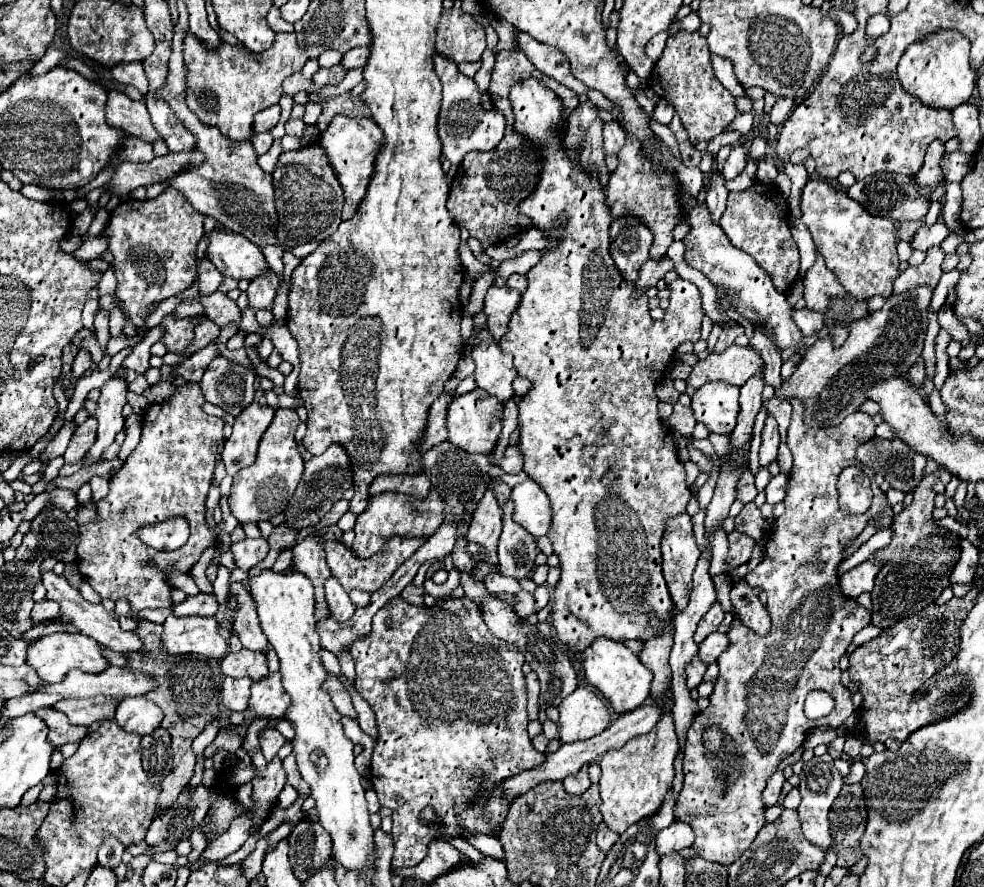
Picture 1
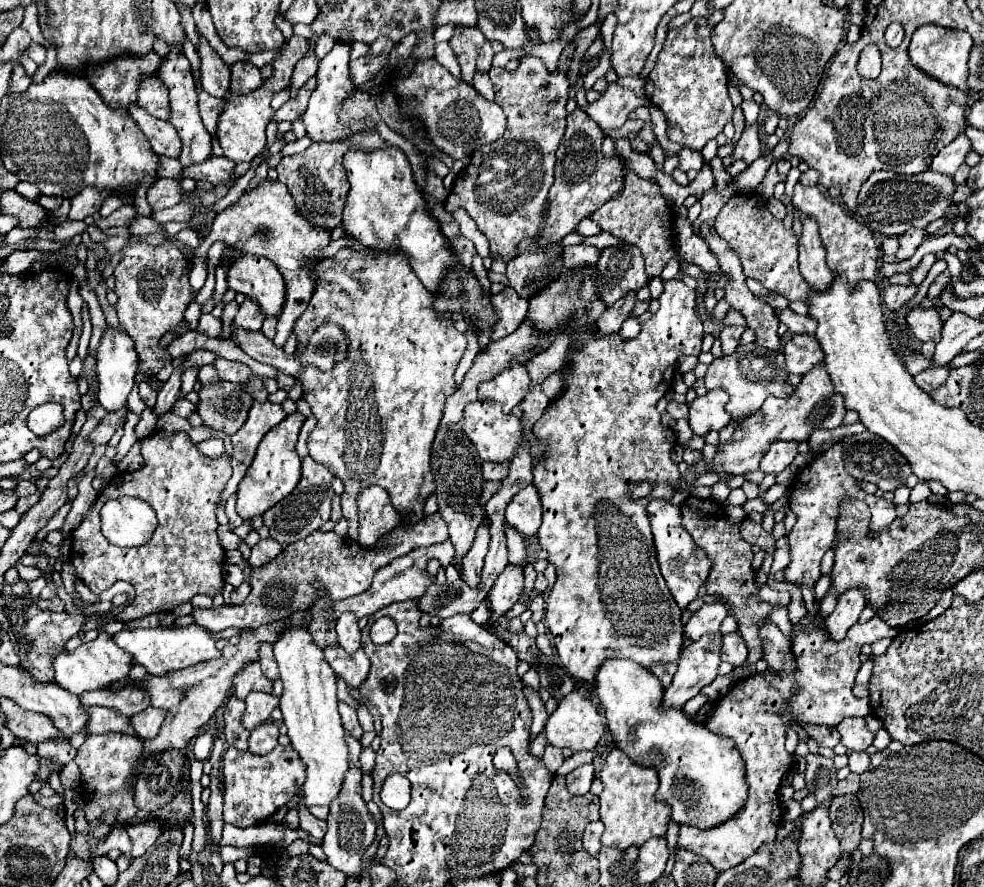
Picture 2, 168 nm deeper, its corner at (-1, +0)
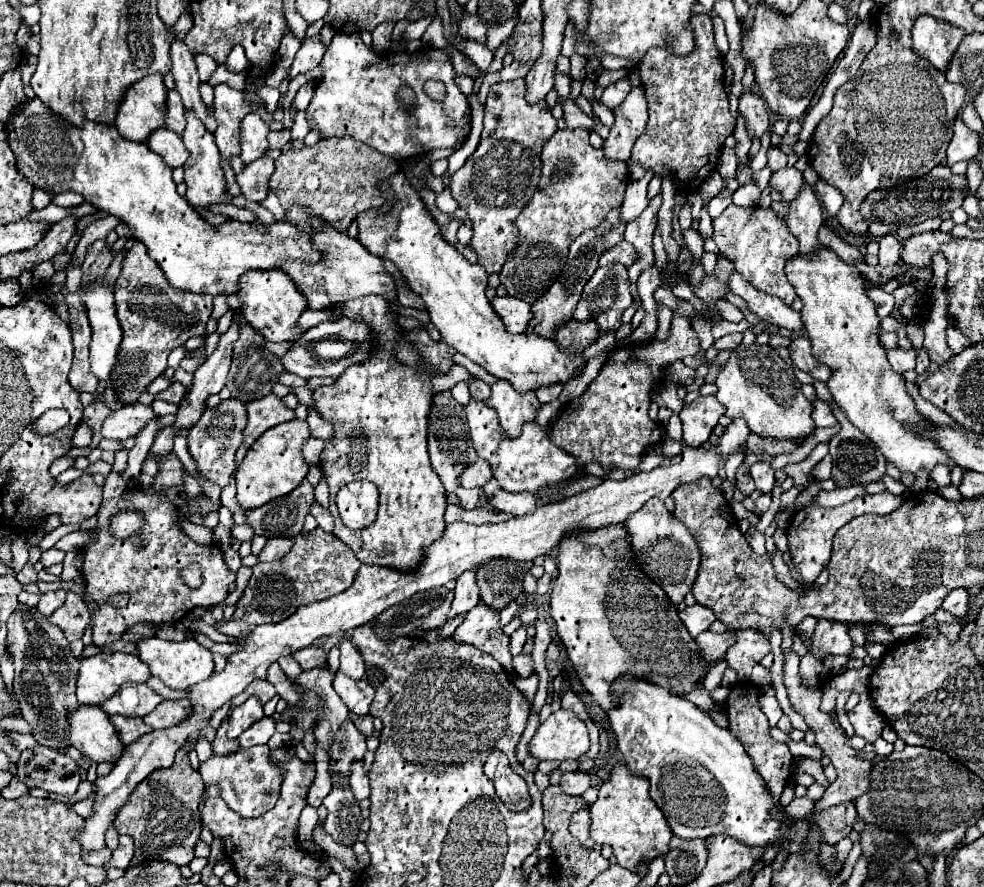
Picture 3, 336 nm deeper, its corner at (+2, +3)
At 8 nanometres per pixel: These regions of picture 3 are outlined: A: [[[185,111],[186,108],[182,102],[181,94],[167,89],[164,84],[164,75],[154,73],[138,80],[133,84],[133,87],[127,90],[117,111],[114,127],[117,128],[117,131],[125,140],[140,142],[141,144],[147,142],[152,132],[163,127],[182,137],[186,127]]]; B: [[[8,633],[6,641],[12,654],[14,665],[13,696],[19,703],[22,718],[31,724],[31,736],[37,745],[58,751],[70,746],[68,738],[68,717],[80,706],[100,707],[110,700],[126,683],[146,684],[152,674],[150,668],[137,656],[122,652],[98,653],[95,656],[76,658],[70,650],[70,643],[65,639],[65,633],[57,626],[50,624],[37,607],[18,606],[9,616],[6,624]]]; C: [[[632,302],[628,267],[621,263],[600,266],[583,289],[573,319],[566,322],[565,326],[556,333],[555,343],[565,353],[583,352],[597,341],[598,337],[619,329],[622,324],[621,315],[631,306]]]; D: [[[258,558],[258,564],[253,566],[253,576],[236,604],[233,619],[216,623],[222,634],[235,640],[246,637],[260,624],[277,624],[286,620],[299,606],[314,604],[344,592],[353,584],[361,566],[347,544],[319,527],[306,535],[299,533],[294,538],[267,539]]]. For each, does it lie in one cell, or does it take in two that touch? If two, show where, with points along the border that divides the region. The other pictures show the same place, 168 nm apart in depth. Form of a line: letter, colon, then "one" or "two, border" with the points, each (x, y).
A: two, border (169, 90), (165, 97), (166, 126)
B: two, border (80, 660), (75, 686), (75, 694), (79, 704)
C: two, border (573, 319), (579, 321), (591, 319), (598, 328), (598, 336)
D: two, border (294, 538), (290, 549), (282, 556), (271, 561), (258, 562)

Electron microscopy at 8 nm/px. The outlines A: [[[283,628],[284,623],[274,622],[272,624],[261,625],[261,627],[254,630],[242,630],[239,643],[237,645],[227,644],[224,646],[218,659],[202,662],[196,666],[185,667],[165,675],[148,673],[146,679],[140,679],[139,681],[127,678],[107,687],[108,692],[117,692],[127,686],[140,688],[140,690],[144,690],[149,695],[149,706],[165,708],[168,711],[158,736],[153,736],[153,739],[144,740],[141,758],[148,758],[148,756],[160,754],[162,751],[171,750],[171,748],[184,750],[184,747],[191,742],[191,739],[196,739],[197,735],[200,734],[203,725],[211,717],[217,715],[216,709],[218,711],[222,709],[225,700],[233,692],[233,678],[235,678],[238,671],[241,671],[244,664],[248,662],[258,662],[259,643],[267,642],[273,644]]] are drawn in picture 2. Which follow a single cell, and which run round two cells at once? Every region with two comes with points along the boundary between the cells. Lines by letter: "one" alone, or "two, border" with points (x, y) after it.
A: one

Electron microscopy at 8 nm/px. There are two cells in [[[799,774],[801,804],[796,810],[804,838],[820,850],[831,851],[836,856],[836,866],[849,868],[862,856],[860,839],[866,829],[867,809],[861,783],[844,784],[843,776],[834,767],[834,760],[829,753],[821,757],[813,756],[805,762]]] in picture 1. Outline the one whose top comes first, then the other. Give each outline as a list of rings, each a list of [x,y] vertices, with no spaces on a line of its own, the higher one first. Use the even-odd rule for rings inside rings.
[[[829,753],[821,755],[821,757],[813,756],[812,759],[805,762],[799,774],[799,791],[802,795],[801,804],[796,810],[801,830],[804,838],[812,846],[819,847],[820,850],[827,850],[832,847],[833,838],[830,832],[830,822],[828,814],[833,801],[839,796],[841,788],[844,786],[844,779],[839,770],[834,767],[834,760]]]
[[[861,783],[844,784],[828,814],[836,866],[849,868],[862,856],[860,839],[866,829],[867,809]]]

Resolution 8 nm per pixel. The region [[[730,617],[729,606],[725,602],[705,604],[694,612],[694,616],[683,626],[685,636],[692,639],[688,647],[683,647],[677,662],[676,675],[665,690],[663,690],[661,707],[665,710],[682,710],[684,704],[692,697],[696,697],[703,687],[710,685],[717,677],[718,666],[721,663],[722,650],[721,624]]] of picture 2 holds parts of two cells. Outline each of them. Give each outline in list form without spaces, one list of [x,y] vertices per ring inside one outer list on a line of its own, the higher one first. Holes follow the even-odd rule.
[[[725,602],[705,604],[694,612],[694,616],[683,626],[685,636],[693,642],[703,635],[715,635],[719,633],[721,624],[729,617],[729,606]]]
[[[722,634],[703,635],[697,641],[683,647],[677,662],[676,675],[665,690],[663,690],[661,707],[665,710],[682,710],[684,704],[692,697],[696,697],[703,687],[710,685],[717,677],[718,666],[721,663],[720,653],[722,650]]]

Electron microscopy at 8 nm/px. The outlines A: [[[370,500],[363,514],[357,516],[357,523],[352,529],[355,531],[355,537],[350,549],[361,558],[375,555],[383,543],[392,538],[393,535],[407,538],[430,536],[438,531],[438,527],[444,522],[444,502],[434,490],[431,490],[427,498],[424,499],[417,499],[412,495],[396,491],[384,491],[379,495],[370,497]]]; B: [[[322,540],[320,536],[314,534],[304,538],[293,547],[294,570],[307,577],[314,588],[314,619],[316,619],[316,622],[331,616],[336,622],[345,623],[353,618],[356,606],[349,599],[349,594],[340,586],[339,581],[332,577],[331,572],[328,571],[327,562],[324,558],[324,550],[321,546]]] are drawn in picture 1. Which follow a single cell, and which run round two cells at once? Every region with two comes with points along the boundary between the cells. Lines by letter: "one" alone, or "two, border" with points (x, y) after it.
A: one
B: two, border (330, 575), (324, 583), (325, 598), (330, 615)

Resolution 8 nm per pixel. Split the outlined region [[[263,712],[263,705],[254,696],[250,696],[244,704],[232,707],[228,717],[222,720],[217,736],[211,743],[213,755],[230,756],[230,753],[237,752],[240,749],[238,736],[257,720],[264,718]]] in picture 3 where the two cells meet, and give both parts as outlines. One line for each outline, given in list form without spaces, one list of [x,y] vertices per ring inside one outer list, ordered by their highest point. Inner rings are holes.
[[[250,696],[244,704],[232,707],[228,715],[227,736],[230,739],[238,739],[247,728],[265,717],[263,712],[263,705],[254,696]]]
[[[228,717],[222,721],[217,730],[217,736],[215,736],[213,743],[211,743],[211,747],[213,748],[212,753],[217,756],[230,756],[230,753],[237,752],[240,749],[240,744],[238,739],[230,739],[227,736]]]

